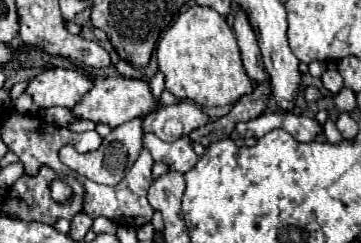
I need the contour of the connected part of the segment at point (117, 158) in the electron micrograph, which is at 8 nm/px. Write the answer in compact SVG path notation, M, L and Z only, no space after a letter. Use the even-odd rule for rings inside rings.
M138 116L118 128L114 128L102 142L102 146L98 150L92 150L88 154L80 154L76 152L74 146L62 146L60 148L60 160L72 168L74 172L78 172L80 176L86 176L88 180L94 180L98 184L106 184L106 186L116 186L126 172L132 168L132 164L136 162L140 150L142 150L142 120L144 116Z

